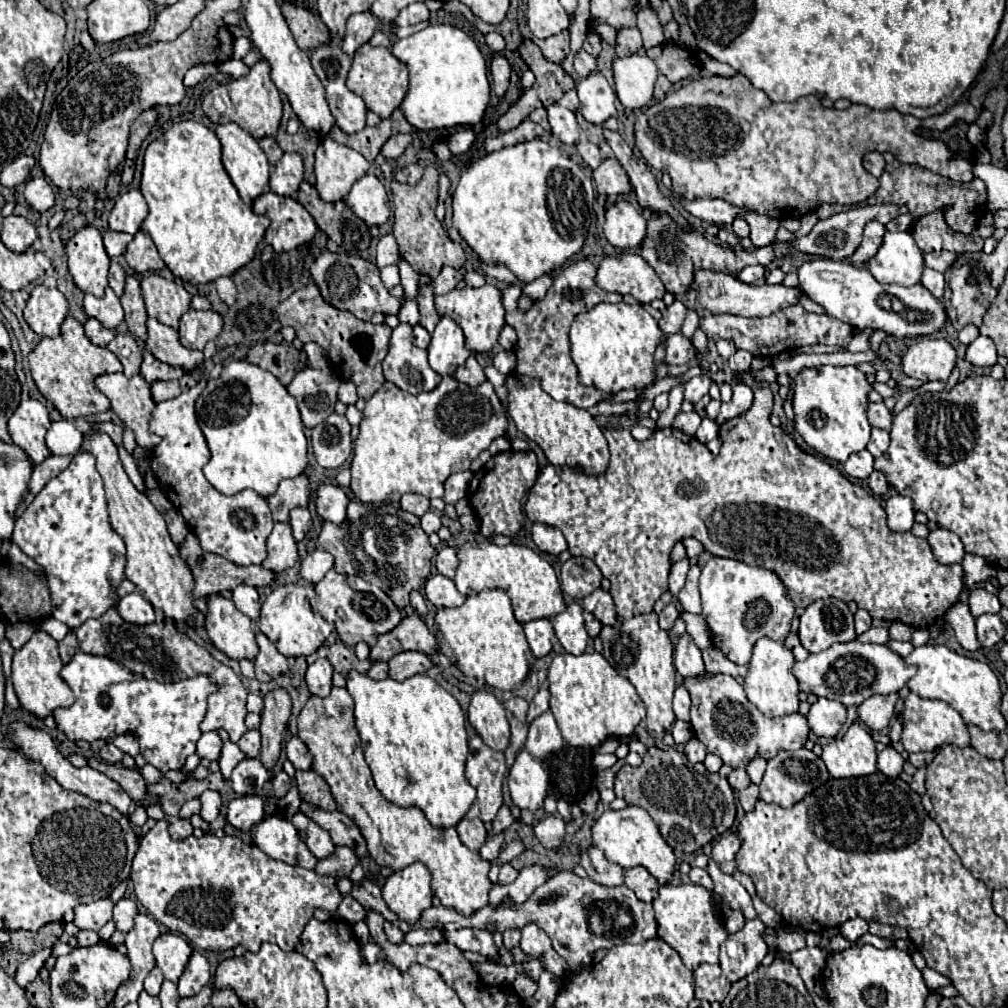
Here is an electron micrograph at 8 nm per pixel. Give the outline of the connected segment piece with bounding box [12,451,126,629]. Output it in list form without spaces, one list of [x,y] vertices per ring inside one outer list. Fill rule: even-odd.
[[[78,451],[66,471],[46,483],[46,487],[32,499],[32,503],[16,521],[12,543],[16,543],[28,557],[42,565],[52,591],[52,617],[66,623],[70,629],[82,625],[86,619],[98,619],[116,605],[116,589],[124,579],[126,547],[122,537],[110,527],[102,477],[96,473],[94,455],[88,451]]]

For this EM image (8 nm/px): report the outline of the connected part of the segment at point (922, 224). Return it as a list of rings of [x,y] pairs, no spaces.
[[[932,211],[932,213],[924,215],[922,219],[918,219],[912,225],[910,233],[912,233],[916,245],[924,253],[928,253],[928,251],[942,251],[942,249],[956,253],[964,253],[967,242],[972,239],[971,236],[954,233],[948,227],[948,223],[944,221],[944,213],[942,211]]]

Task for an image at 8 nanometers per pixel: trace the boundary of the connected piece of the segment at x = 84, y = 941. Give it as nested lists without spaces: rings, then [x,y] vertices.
[[[78,931],[76,939],[78,939],[78,945],[80,945],[80,947],[96,945],[96,943],[100,941],[100,937],[98,937],[98,933],[96,933],[96,931]]]

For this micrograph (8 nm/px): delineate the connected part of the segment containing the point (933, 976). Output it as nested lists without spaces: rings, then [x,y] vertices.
[[[924,967],[922,969],[922,977],[924,977],[924,983],[934,991],[934,989],[940,989],[940,987],[946,987],[946,985],[951,984],[950,979],[948,977],[944,977],[944,975],[940,975],[938,971],[934,971],[934,969],[930,969],[930,967]]]

